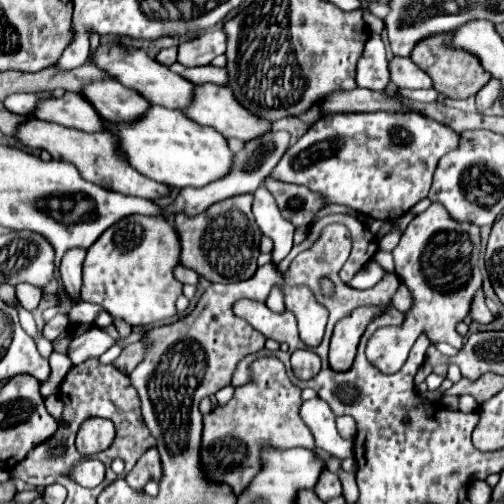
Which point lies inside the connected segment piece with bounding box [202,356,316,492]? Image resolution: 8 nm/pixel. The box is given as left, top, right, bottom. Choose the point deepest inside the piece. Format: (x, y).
(264, 412)

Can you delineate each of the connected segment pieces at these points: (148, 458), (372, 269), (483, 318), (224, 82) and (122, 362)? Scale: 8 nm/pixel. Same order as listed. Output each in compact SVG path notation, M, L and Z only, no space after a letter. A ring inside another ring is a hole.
M150 448L142 454L142 458L136 462L136 466L126 476L126 482L132 488L144 488L148 482L160 482L162 480L162 464L160 454L156 448Z
M370 260L370 262L354 276L354 280L350 282L350 286L370 288L370 286L374 286L378 280L382 280L384 274L386 274L386 270L384 270L380 264L376 264L374 260Z
M480 288L480 292L476 292L476 296L474 296L474 300L472 300L470 316L472 316L472 320L476 320L476 322L480 322L480 324L488 324L488 322L492 322L492 318L494 318L494 316L490 314L490 310L486 308L486 304L484 304L482 288Z
M180 62L170 66L172 72L176 72L178 76L194 82L194 84L220 84L220 86L228 86L228 70L226 68L218 68L218 66L200 66L200 68L184 68Z
M140 342L130 344L130 346L126 346L126 348L122 350L122 354L112 362L112 366L118 368L120 372L124 372L124 374L130 374L130 372L136 368L136 364L142 360L142 356L144 356L144 344L140 344Z

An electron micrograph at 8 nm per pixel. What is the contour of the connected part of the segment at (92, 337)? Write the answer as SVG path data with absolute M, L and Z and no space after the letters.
M96 326L96 328L90 328L88 332L84 332L72 340L68 358L74 362L74 356L78 356L78 360L84 362L88 358L98 358L110 346L114 346L114 338L110 338L104 330L100 330Z

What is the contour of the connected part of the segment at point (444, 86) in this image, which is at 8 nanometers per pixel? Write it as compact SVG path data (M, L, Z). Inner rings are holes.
M444 32L444 36L430 36L428 40L420 40L416 48L412 50L410 58L414 64L418 64L424 72L430 74L434 88L448 98L470 98L474 96L484 84L488 84L490 76L480 68L480 60L472 56L472 52L460 52L458 48L444 48L444 40L448 40L452 32Z

